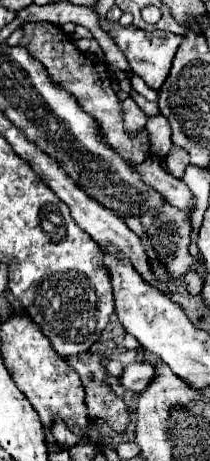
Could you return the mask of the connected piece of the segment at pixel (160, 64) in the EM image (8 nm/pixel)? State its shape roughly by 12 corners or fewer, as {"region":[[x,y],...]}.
{"region":[[101,19],[131,69],[159,91],[181,35]]}

